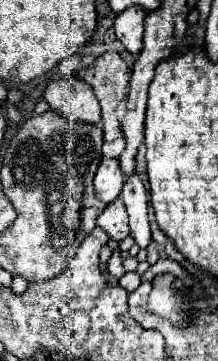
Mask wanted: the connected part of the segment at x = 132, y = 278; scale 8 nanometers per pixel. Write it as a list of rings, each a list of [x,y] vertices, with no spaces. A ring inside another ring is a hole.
[[[125,272],[125,274],[123,274],[123,278],[119,280],[119,286],[121,286],[121,288],[125,288],[125,290],[131,294],[133,290],[137,290],[139,282],[141,282],[141,276],[139,276],[137,272]]]

